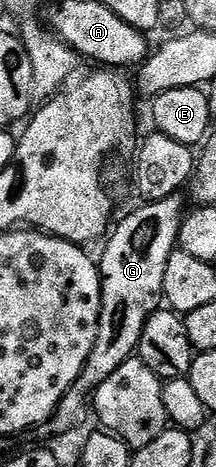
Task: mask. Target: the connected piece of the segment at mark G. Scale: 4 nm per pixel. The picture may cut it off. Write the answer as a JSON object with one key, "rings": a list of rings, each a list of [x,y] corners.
{"rings":[[[175,192],[164,199],[143,203],[141,204],[143,206],[133,210],[120,222],[118,220],[112,228],[110,235],[104,242],[104,245],[106,244],[105,249],[98,260],[99,278],[102,280],[102,299],[97,337],[94,339],[93,349],[90,350],[90,355],[77,377],[77,381],[66,391],[65,397],[59,402],[58,409],[41,425],[24,431],[19,437],[20,442],[25,442],[23,444],[43,445],[46,444],[43,443],[45,441],[67,435],[83,426],[87,419],[90,420],[91,396],[96,388],[100,387],[110,374],[115,373],[125,360],[132,358],[132,355],[136,352],[145,321],[152,313],[160,310],[163,303],[165,265],[168,264],[169,257],[177,249],[180,225],[187,207],[182,199],[183,197],[182,194]]]}

